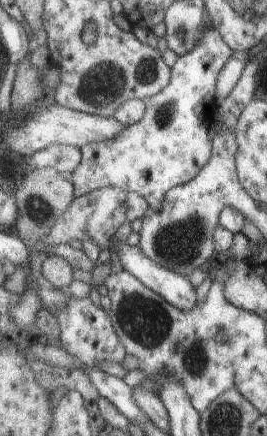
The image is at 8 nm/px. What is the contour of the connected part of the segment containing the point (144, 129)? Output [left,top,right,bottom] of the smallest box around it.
[72,22,235,210]

